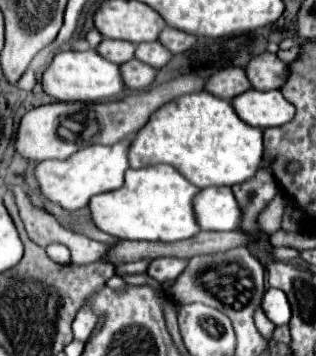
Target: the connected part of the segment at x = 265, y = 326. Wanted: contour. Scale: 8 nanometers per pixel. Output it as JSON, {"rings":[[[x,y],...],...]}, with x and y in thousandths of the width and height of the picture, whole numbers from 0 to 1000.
{"rings":[[[816,865],[816,871],[810,871],[804,899],[810,899],[810,921],[823,927],[823,938],[835,938],[835,949],[842,949],[842,955],[854,955],[854,949],[861,949],[861,933],[867,933],[867,921],[873,921],[873,916],[842,893],[842,882],[829,876],[829,865]]]}

